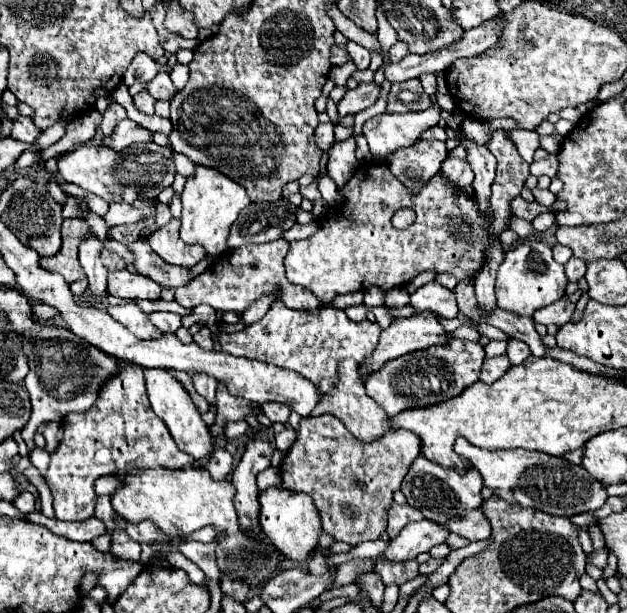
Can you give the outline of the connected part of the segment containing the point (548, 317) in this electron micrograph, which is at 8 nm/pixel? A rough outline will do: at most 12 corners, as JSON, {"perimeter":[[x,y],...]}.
{"perimeter":[[559,299],[533,313],[535,323],[565,325],[575,303]]}

